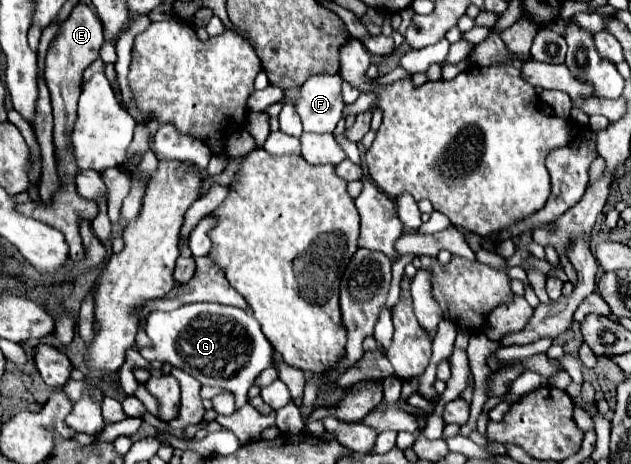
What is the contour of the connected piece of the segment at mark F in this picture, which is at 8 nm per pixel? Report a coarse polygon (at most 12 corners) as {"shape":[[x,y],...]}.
{"shape":[[312,76],[294,106],[304,132],[334,132],[342,78]]}

